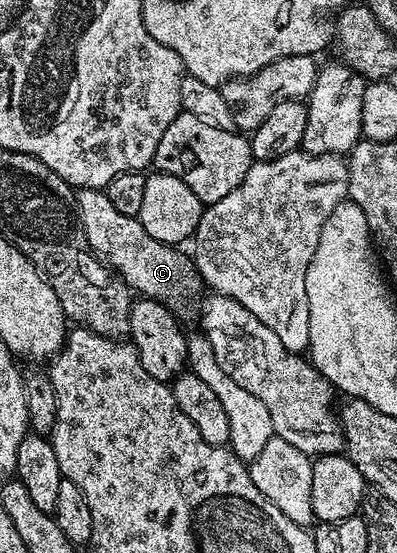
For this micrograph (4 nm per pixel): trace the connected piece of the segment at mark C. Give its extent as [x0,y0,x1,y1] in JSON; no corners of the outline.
[75,190,203,312]

